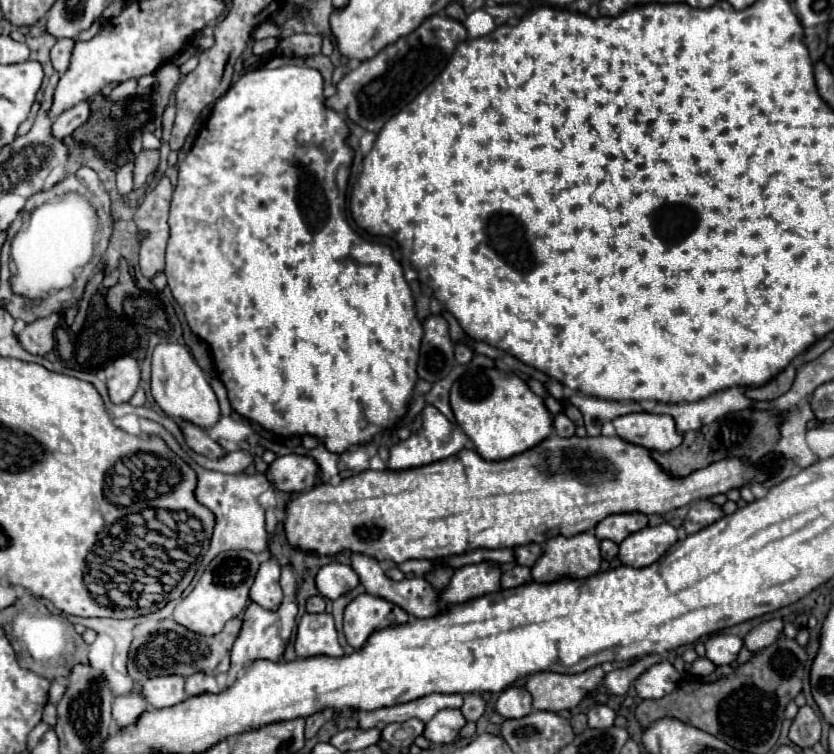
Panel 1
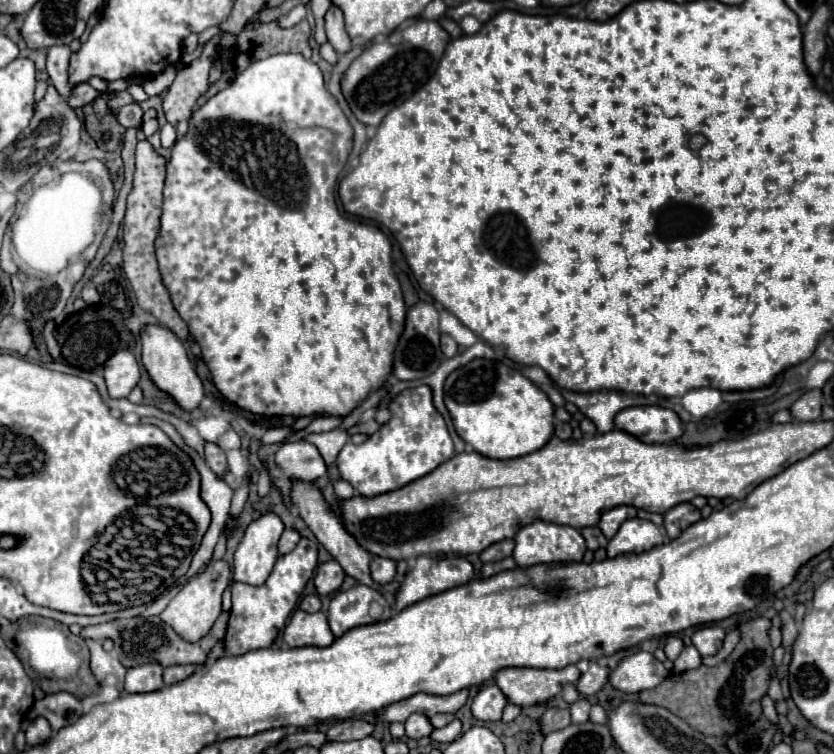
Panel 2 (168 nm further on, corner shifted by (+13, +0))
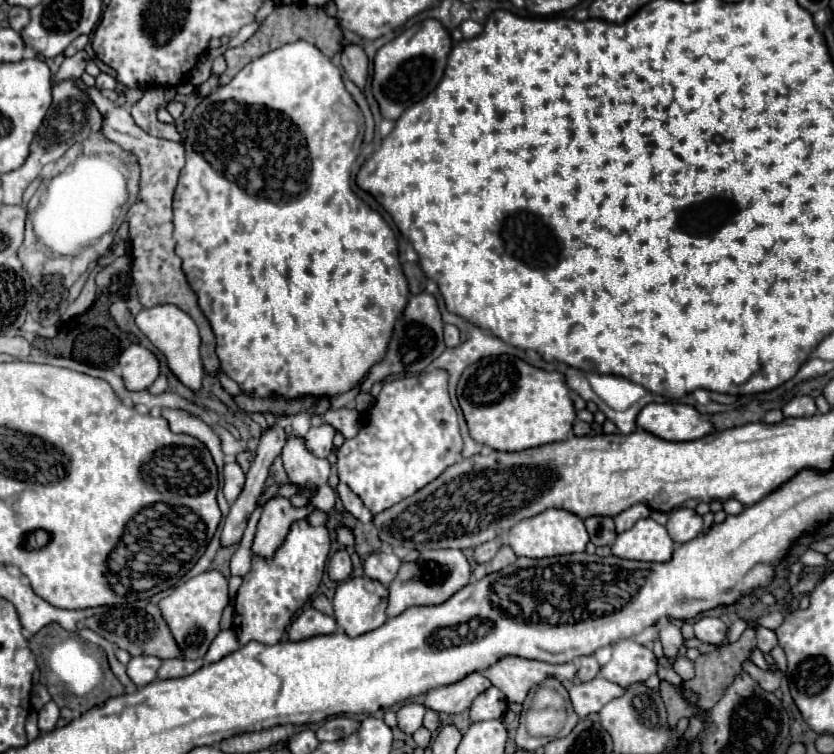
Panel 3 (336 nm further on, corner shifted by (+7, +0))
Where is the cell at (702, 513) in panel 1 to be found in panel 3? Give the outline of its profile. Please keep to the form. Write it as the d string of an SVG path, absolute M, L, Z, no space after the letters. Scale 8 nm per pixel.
M680 507L668 513L666 529L676 543L686 543L702 533L704 523L702 523L702 517L694 509Z

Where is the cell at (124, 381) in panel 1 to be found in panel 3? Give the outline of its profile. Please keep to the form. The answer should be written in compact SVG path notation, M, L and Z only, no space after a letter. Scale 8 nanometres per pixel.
M130 345L128 349L124 349L118 367L122 371L122 379L128 391L148 389L160 373L158 359L140 345Z

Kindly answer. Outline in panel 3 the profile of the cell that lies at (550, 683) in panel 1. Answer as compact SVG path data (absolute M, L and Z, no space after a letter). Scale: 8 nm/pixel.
M504 657L496 665L484 671L484 675L490 679L490 683L506 695L510 703L524 703L526 695L532 687L540 685L546 677L554 677L558 681L574 679L578 673L574 663L562 663L562 665L550 665L542 661L530 661L522 657Z

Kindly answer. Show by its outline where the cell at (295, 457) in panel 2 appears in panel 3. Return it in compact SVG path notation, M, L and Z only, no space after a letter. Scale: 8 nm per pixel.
M320 425L318 429L310 429L306 435L304 435L304 441L306 441L306 447L312 455L320 457L320 459L326 459L332 451L332 437L334 437L334 427L330 425Z

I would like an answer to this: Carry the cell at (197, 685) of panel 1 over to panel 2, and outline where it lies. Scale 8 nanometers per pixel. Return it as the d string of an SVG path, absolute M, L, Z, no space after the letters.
M172 665L172 667L166 667L166 669L164 669L164 683L166 683L166 685L178 683L178 681L190 677L196 669L198 669L196 665Z

